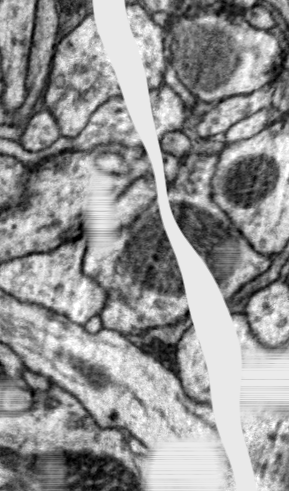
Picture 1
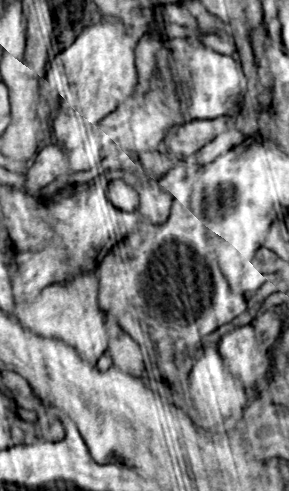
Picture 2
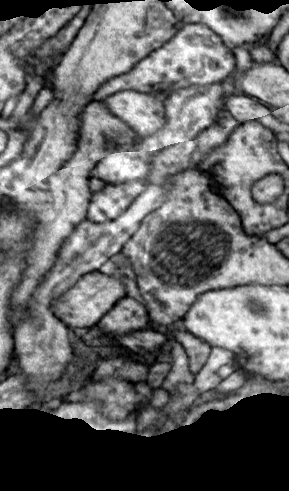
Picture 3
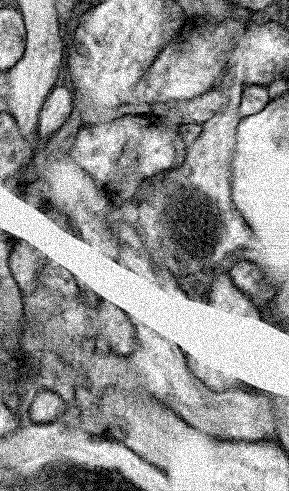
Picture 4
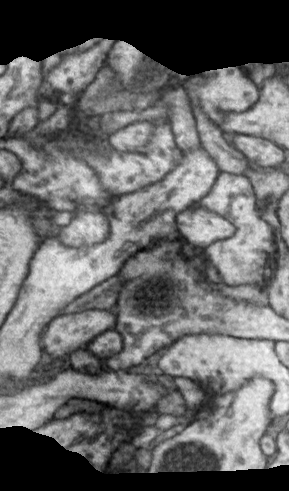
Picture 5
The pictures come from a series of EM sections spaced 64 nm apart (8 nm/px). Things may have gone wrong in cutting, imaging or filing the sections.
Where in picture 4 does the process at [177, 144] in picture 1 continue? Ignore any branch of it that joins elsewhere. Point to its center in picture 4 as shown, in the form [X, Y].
[189, 132]

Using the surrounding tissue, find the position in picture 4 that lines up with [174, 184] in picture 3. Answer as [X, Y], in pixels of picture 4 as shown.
[121, 233]

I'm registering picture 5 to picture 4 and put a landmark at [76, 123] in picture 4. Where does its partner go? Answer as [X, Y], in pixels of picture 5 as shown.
[254, 173]

